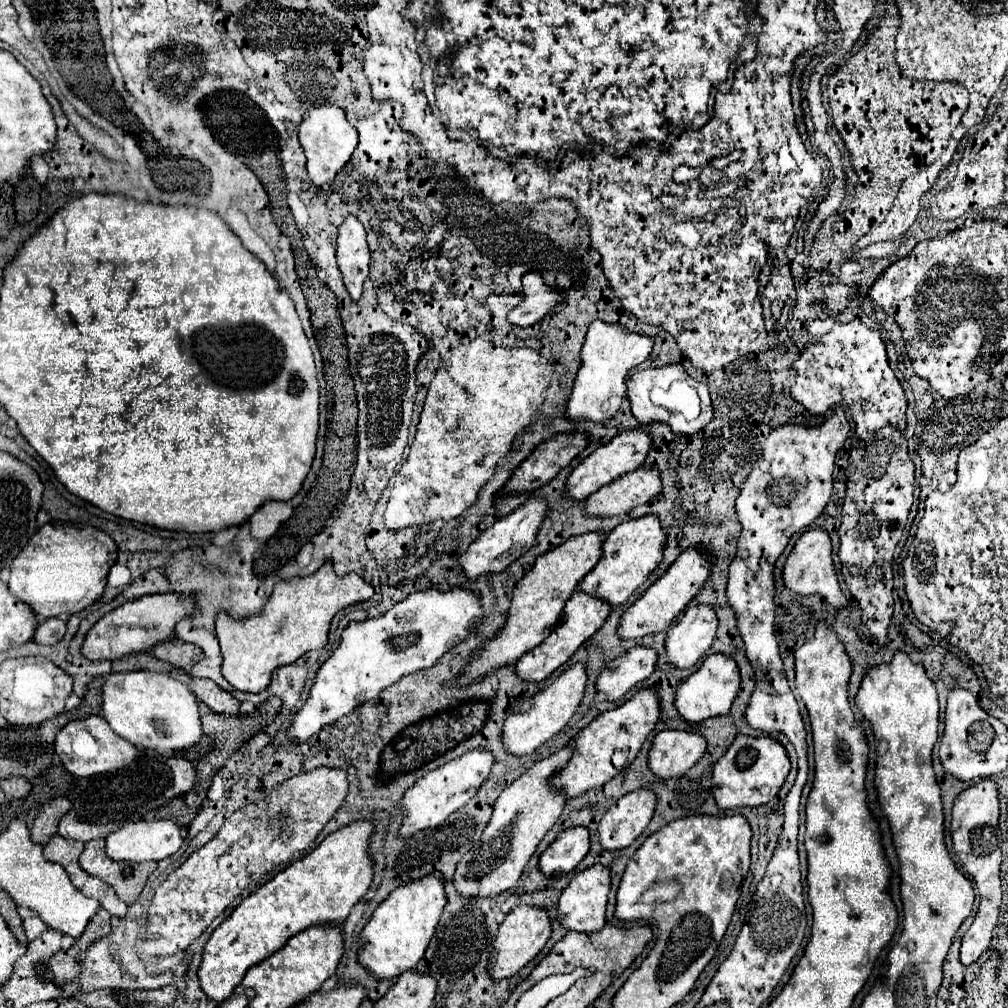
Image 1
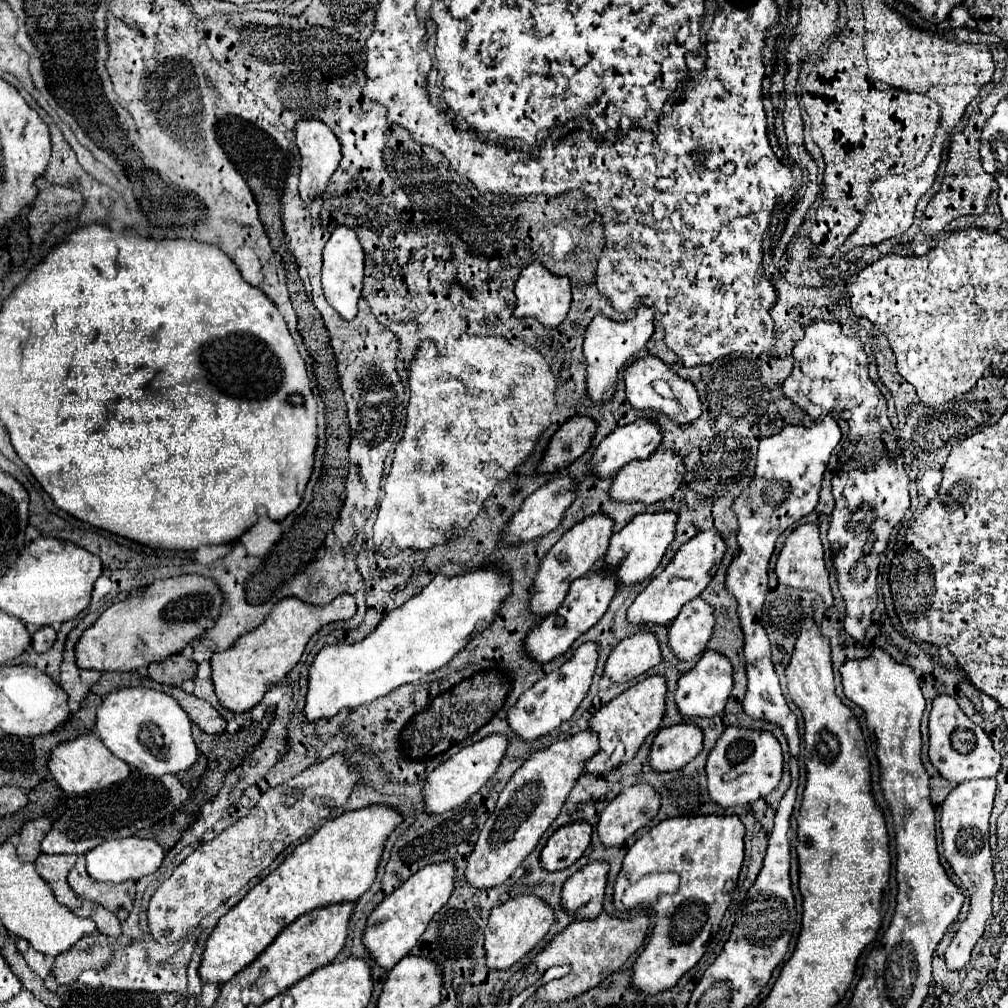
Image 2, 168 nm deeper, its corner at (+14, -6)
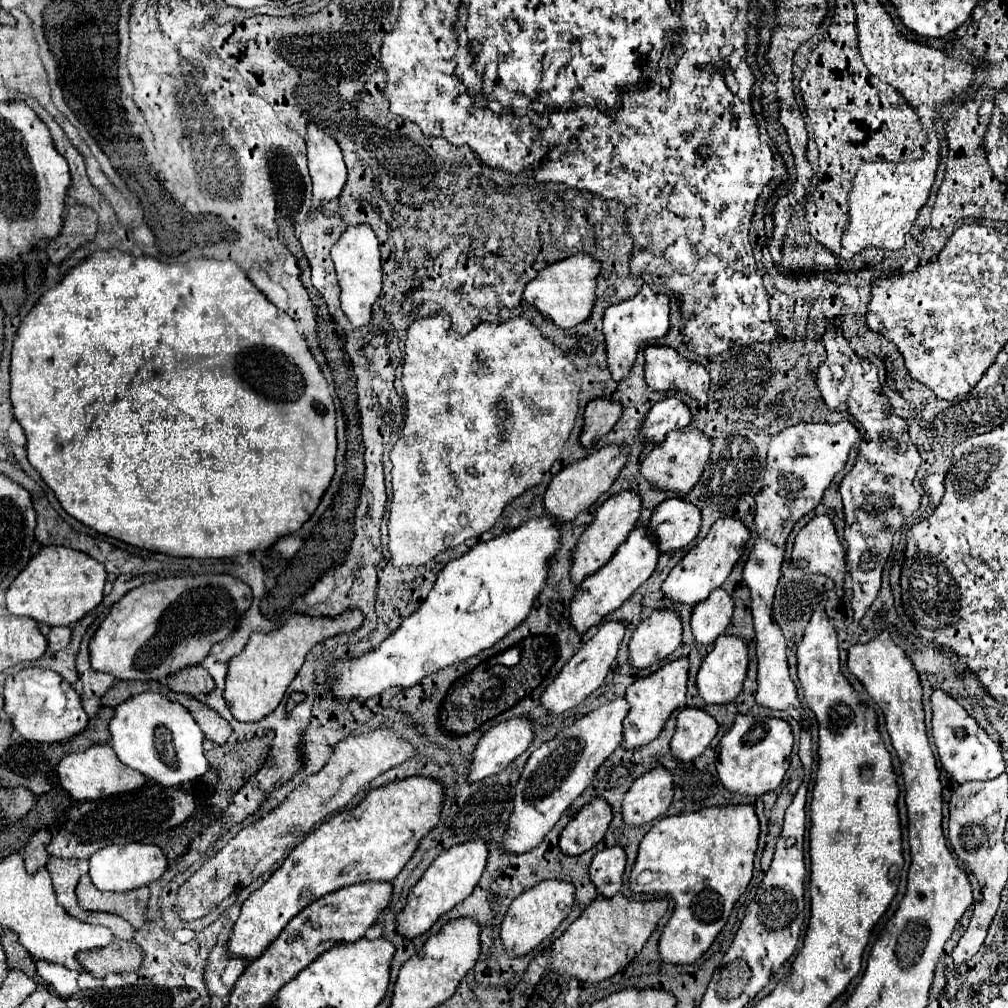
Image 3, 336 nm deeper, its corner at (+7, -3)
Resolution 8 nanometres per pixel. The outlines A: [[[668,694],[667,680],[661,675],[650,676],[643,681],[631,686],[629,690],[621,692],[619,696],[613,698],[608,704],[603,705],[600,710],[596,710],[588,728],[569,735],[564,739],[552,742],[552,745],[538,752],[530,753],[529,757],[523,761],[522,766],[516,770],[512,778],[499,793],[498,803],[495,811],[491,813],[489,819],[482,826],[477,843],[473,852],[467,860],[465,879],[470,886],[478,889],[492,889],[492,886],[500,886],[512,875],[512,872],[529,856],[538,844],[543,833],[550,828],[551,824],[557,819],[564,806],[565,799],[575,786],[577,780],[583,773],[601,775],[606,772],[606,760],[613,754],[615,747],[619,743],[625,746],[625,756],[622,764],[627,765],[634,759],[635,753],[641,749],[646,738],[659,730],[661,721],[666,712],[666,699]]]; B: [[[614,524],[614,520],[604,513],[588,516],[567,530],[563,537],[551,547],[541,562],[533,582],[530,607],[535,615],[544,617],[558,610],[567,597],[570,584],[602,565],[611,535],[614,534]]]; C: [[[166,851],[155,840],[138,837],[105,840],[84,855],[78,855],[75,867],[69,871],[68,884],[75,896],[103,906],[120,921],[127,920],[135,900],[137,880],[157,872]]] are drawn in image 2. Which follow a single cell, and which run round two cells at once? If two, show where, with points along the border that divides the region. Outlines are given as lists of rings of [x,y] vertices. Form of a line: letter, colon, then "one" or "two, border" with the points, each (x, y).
A: two, border (588, 728), (597, 735), (599, 749), (584, 764), (586, 772)
B: one
C: two, border (84, 855), (86, 873), (97, 881), (116, 884), (127, 880), (134, 881)

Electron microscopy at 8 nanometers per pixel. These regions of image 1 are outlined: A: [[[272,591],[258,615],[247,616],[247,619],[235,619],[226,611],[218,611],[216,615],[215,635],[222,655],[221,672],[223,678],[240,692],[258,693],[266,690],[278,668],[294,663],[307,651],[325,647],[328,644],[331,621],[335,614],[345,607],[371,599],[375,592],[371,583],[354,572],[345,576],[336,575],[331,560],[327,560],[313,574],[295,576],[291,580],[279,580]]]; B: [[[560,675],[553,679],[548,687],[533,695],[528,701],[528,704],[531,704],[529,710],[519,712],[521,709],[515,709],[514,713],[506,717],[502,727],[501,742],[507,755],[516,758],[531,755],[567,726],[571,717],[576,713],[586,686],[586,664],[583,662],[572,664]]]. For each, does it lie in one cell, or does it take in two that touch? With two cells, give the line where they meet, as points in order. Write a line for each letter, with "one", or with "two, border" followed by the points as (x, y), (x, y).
A: one
B: one

